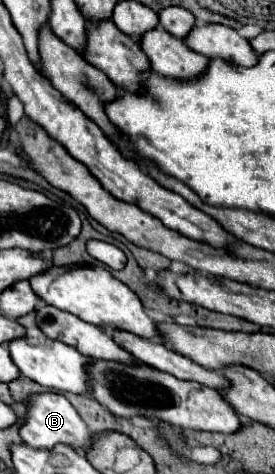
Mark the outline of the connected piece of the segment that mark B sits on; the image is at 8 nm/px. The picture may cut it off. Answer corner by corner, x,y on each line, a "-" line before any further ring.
54,392
32,396
28,406
28,418
20,428
20,436
30,448
38,448
38,450
52,450
56,444
66,444
76,452
84,454
92,446
92,432
82,422
74,406
62,394
54,394

